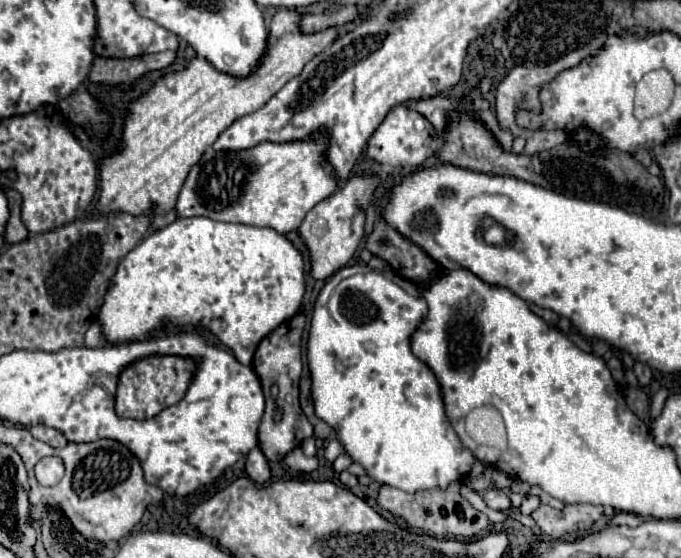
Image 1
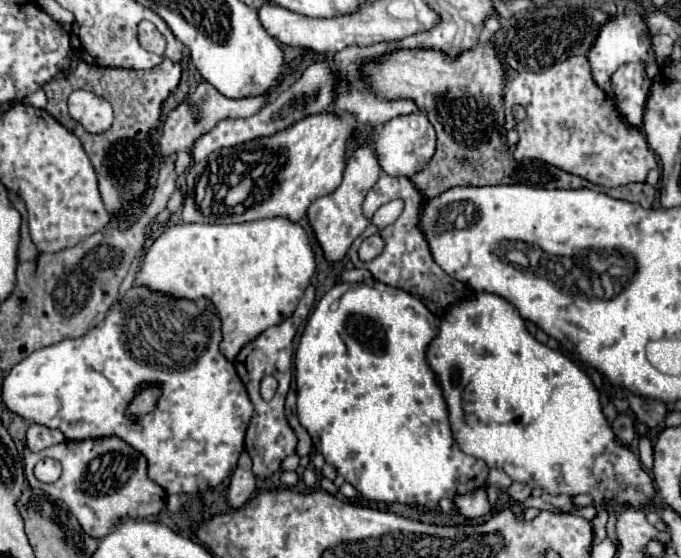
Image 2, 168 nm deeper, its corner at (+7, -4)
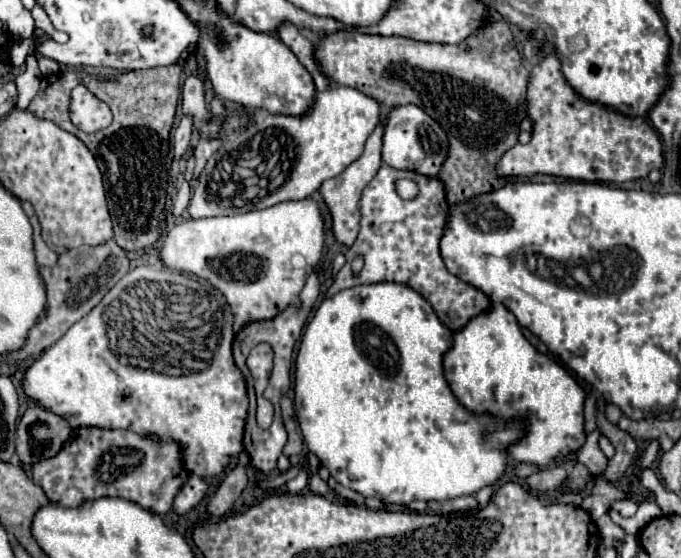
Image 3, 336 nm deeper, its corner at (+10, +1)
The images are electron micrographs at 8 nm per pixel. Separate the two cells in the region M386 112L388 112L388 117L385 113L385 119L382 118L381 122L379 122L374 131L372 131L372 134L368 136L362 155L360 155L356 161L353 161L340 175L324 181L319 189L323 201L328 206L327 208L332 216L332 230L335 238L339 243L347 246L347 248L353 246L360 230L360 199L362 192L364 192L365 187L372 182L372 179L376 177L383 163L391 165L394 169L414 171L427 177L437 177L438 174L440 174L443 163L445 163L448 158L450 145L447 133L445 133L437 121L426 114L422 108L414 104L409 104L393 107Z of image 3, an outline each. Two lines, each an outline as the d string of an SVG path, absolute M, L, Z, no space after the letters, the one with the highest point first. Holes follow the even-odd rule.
M409 104L393 107L386 112L388 112L388 117L385 113L386 122L381 151L382 162L391 165L394 169L414 171L427 177L437 177L440 174L443 163L448 158L450 145L447 133L443 131L435 119L432 119L417 105Z
M382 118L381 122L379 122L374 131L372 131L372 134L368 136L362 155L360 155L356 161L353 161L340 175L324 181L319 189L323 201L328 206L327 208L332 216L332 230L335 238L339 243L347 246L347 248L353 246L360 230L360 199L362 192L364 192L365 187L372 182L372 179L376 177L380 166L383 164L381 151L383 147L385 122L386 119Z

